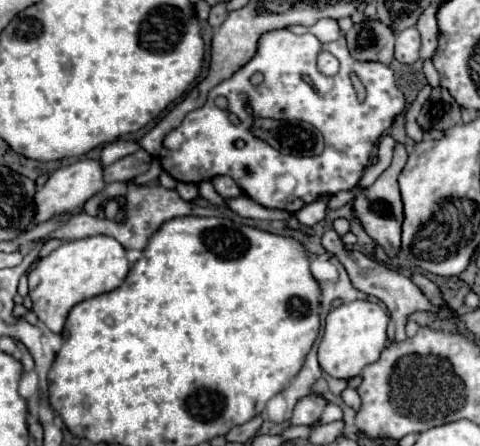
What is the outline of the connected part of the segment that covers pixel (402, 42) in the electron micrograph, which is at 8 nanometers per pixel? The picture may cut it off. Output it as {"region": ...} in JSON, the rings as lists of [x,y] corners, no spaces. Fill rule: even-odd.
{"region":[[[415,27],[401,31],[401,35],[397,35],[395,41],[395,59],[399,63],[415,63],[419,59],[419,47],[421,47],[421,37],[419,31]]]}

